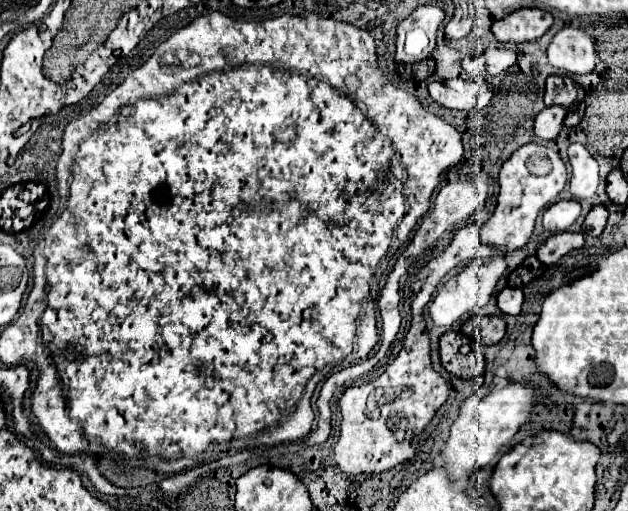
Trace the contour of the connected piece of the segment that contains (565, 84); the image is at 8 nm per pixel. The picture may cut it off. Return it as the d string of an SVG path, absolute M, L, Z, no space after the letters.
M550 76L546 80L546 94L544 94L544 104L546 106L572 106L574 102L584 100L584 88L580 84L576 84L570 78L562 78L562 76Z

